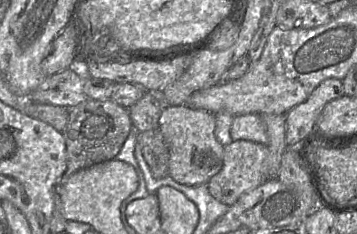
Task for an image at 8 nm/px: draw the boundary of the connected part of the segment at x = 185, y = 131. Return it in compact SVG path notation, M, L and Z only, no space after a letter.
M186 105L166 106L159 118L161 131L169 150L169 175L177 183L187 186L203 185L223 166L223 147L215 136L214 114L192 109Z

